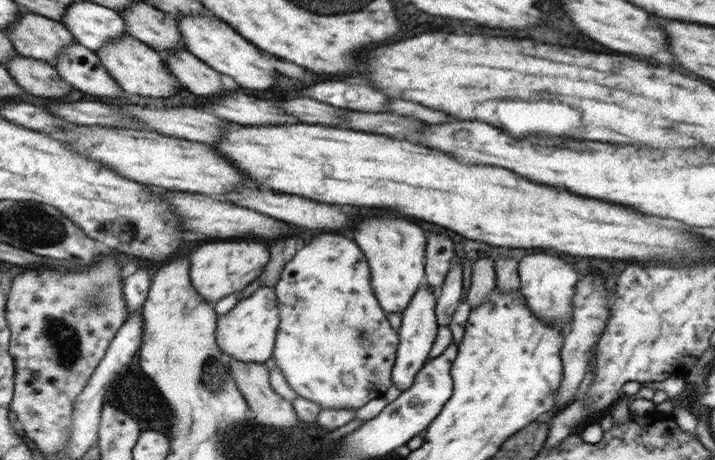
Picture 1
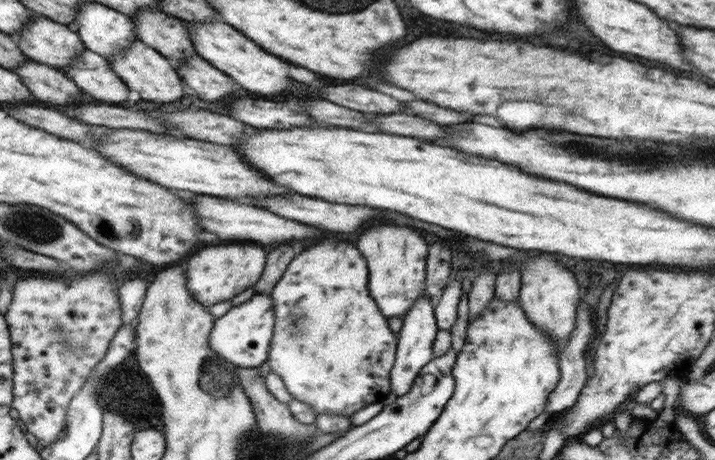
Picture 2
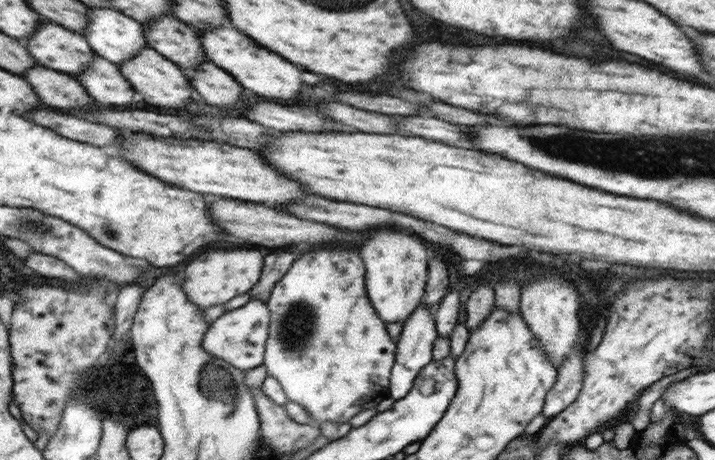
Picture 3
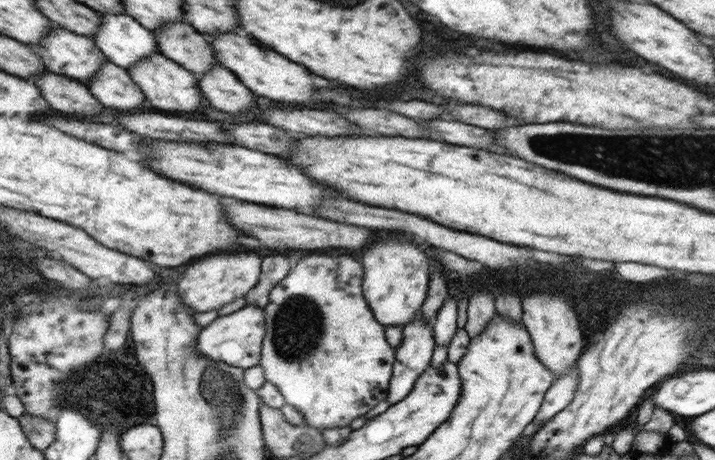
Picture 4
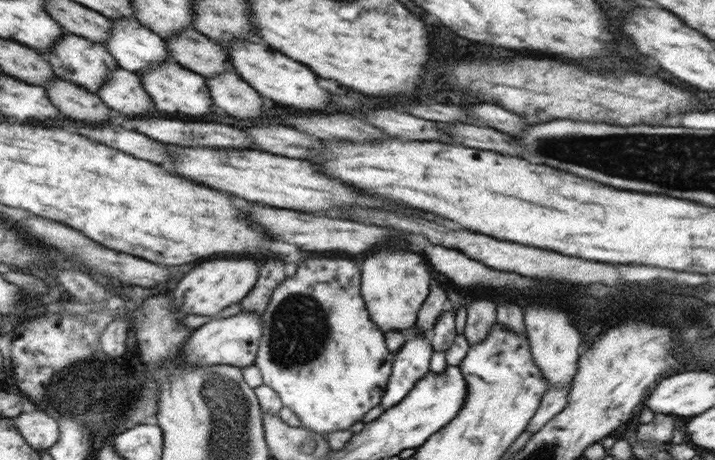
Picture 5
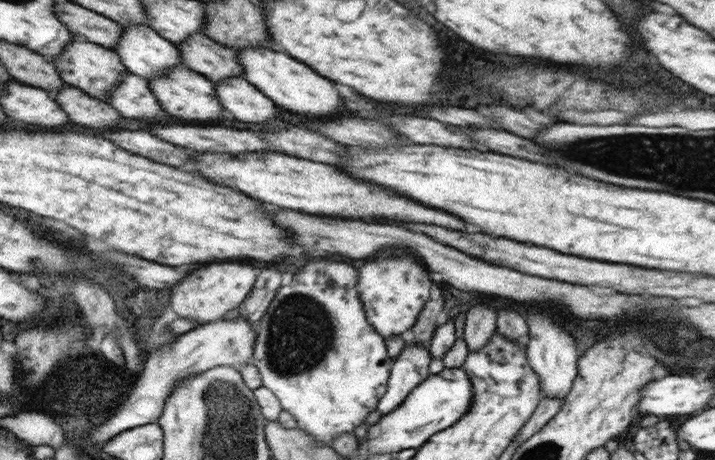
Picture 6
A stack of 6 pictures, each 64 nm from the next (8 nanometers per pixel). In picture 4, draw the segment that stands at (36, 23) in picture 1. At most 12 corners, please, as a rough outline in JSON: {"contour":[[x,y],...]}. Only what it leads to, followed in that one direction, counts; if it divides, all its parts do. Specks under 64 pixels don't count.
{"contour":[[55,26],[31,49],[54,74],[90,84],[107,56]]}

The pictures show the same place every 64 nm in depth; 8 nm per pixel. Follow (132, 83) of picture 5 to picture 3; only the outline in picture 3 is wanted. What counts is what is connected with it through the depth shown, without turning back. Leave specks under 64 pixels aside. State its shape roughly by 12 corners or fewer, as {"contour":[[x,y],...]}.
{"contour":[[100,55],[74,78],[102,104],[141,100],[119,65]]}

